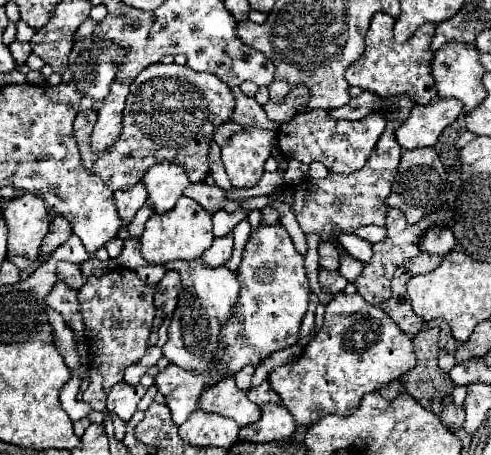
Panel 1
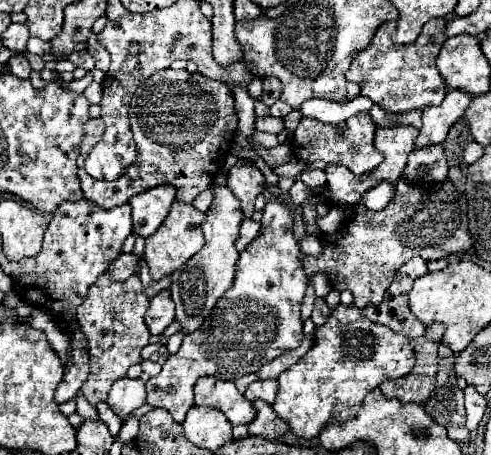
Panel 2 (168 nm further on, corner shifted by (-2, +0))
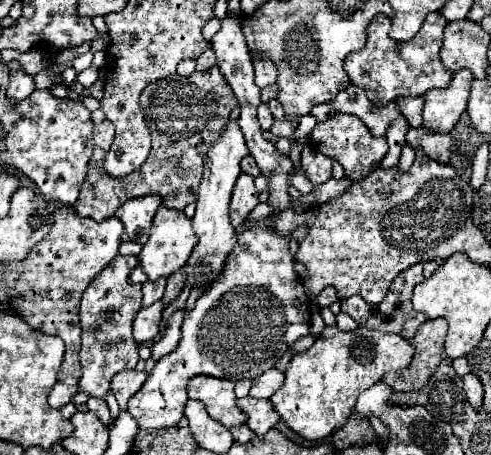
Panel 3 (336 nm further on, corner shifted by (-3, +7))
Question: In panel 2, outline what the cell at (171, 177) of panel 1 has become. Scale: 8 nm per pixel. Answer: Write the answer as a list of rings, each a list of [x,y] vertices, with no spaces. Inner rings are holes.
[[[154,187],[152,191],[134,195],[128,201],[132,207],[132,233],[144,239],[150,237],[168,215],[174,195],[172,187]]]

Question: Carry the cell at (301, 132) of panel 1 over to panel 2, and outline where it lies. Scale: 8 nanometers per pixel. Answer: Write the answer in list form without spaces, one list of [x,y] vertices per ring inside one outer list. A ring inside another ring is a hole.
[[[368,113],[352,115],[344,125],[338,127],[326,125],[318,119],[304,117],[296,129],[296,135],[292,137],[292,149],[296,151],[296,157],[302,159],[304,163],[334,161],[334,163],[344,163],[356,175],[364,175],[376,169],[384,159],[384,155],[374,147],[374,133],[376,133],[376,125],[372,123]]]

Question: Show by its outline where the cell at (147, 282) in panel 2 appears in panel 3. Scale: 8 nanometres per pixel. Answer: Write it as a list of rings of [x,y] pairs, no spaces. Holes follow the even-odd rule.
[[[167,278],[155,280],[155,282],[151,282],[151,280],[143,282],[143,306],[149,306],[149,304],[161,300],[165,284],[167,284]]]

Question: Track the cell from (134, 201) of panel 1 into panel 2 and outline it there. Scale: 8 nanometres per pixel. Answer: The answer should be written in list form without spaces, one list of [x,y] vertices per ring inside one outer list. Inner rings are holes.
[[[84,199],[62,203],[46,229],[42,251],[32,257],[32,267],[28,267],[32,275],[20,275],[20,283],[16,283],[16,287],[28,287],[28,279],[32,279],[32,287],[24,291],[24,295],[28,295],[28,303],[32,307],[46,309],[70,339],[70,357],[64,369],[64,379],[54,395],[58,405],[74,399],[88,377],[88,341],[76,321],[76,307],[84,301],[94,281],[108,271],[112,261],[116,261],[122,251],[122,243],[130,233],[132,217],[128,203],[114,207],[112,211],[100,211],[100,207],[84,203]]]

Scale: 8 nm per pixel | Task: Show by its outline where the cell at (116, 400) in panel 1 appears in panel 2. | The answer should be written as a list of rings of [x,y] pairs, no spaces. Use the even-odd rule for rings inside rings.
[[[118,379],[108,395],[108,405],[120,419],[128,419],[128,415],[144,405],[144,383],[140,379]]]

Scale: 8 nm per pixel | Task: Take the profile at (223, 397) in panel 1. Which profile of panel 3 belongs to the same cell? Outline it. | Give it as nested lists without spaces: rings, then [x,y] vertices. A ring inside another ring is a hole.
[[[195,376],[187,384],[189,398],[201,400],[207,406],[209,416],[225,424],[227,428],[245,424],[245,412],[237,408],[237,396],[233,392],[235,382],[213,376]]]

